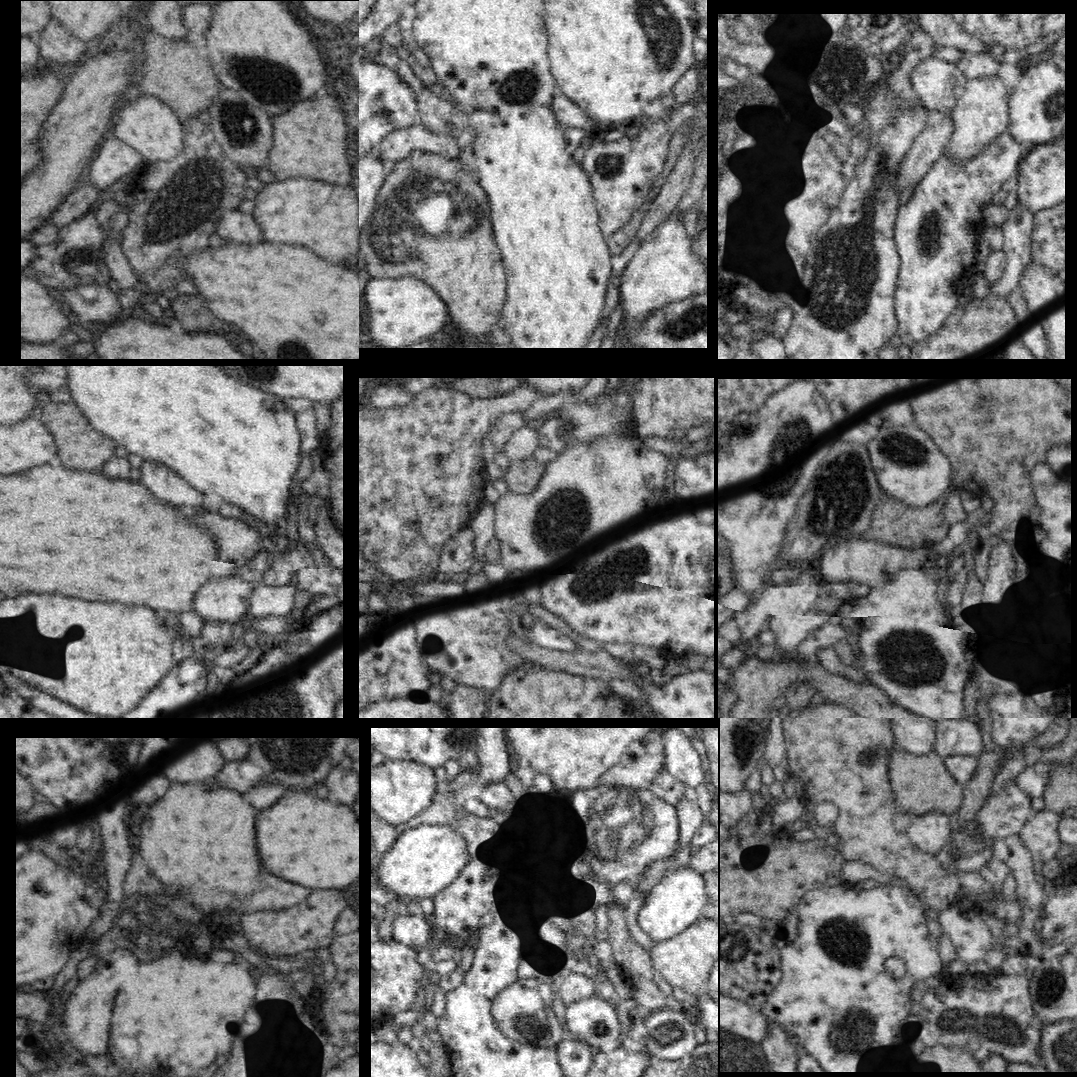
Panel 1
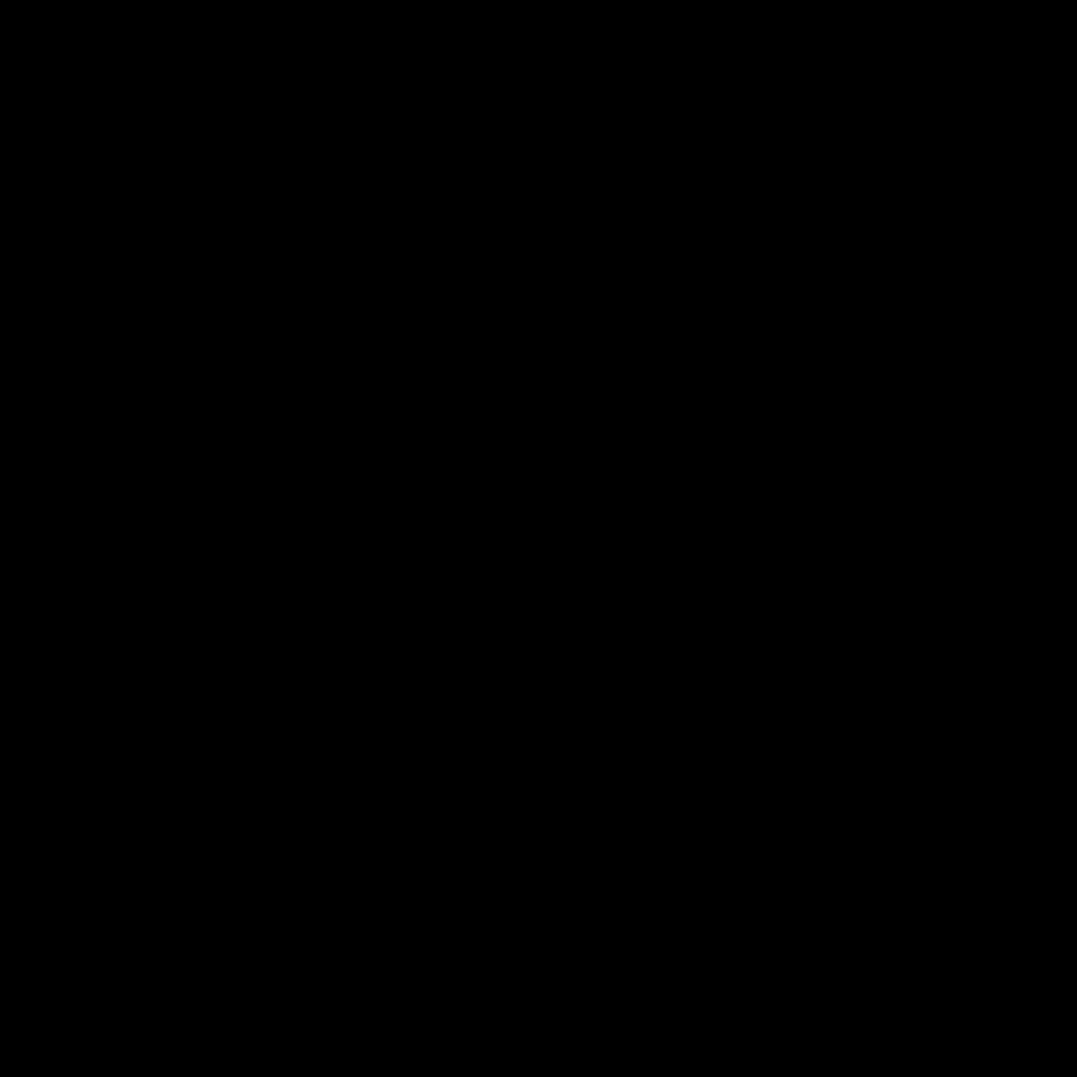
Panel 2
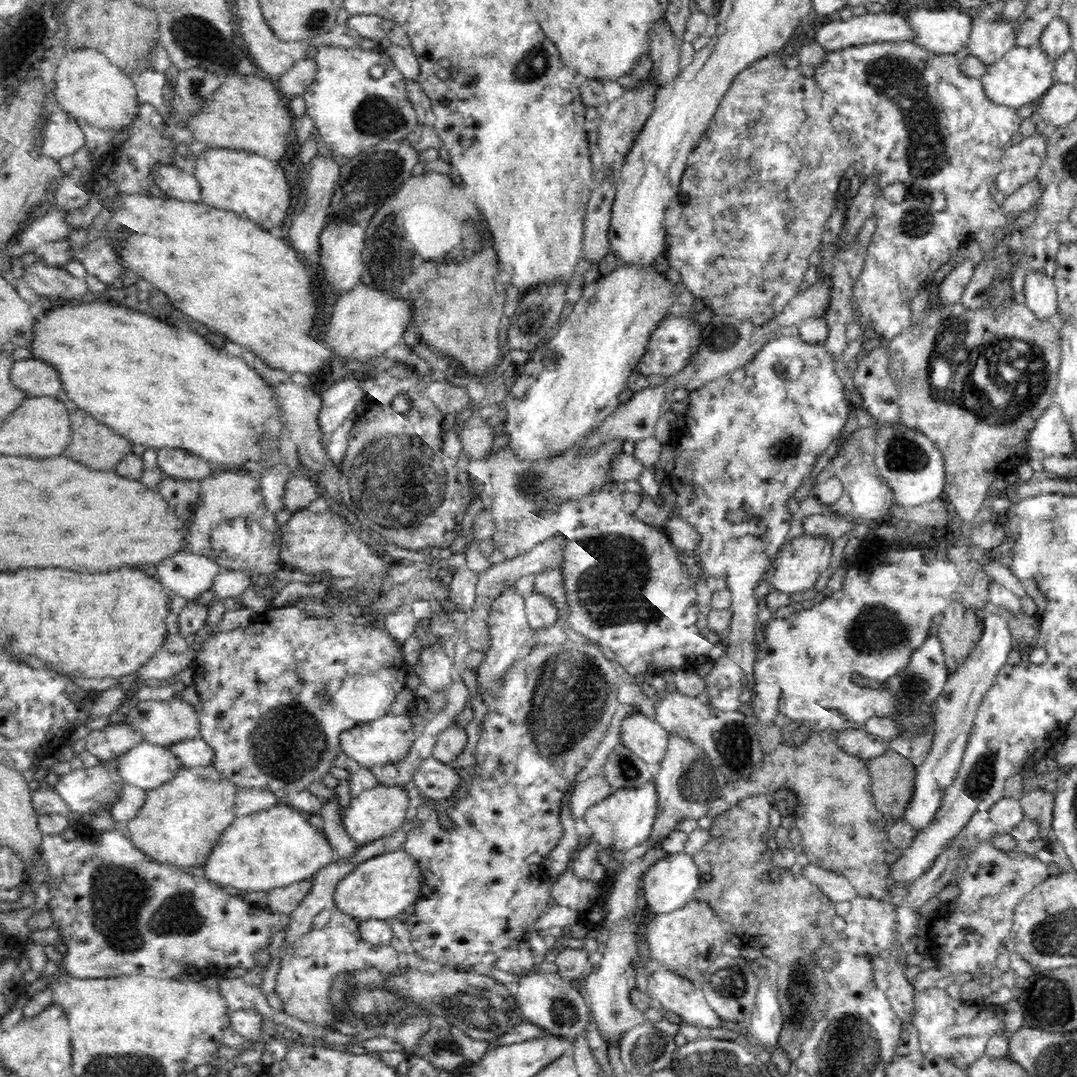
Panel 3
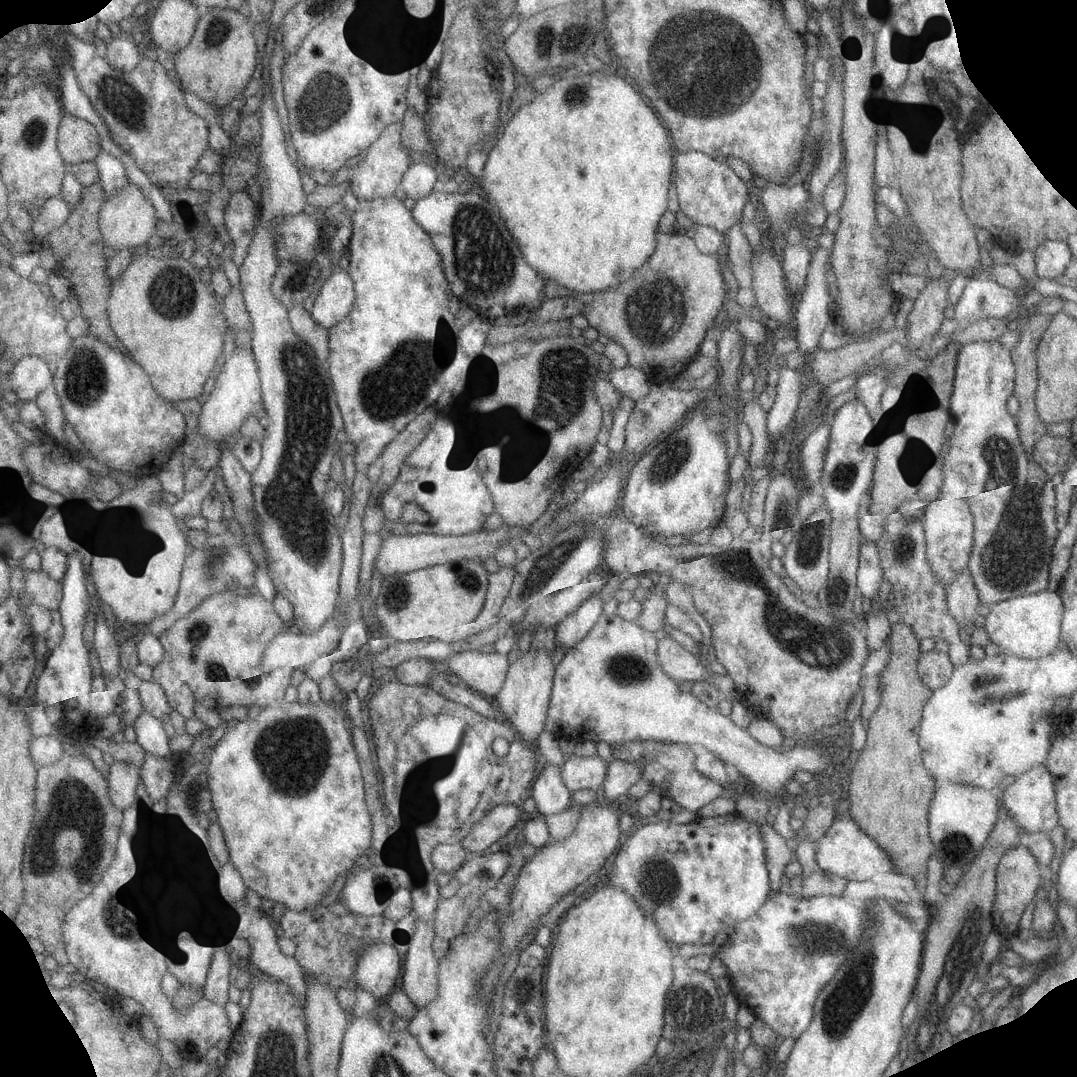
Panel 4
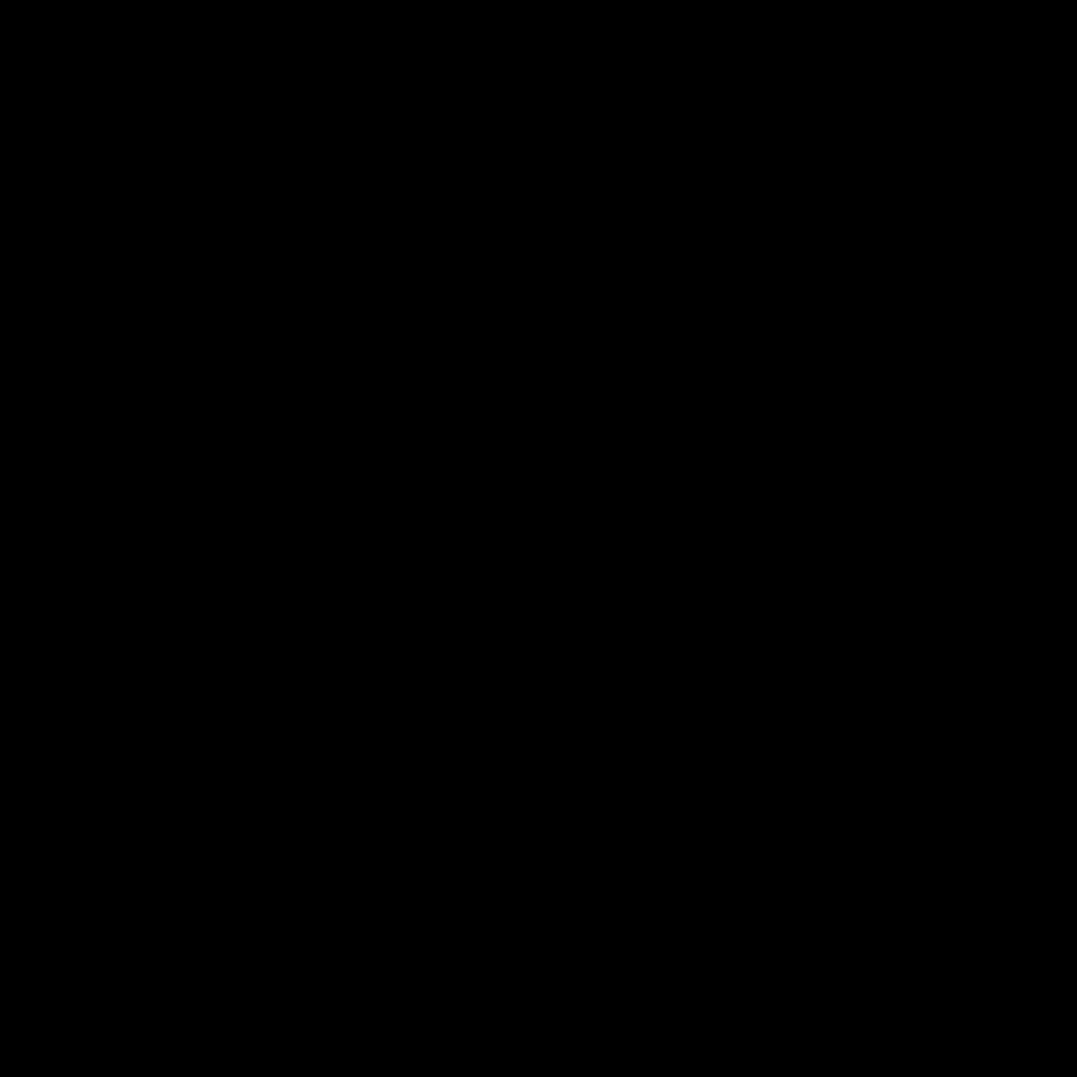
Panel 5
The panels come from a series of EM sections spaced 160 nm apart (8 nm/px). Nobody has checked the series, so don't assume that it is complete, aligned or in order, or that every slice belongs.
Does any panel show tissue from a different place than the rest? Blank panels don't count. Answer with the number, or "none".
4

